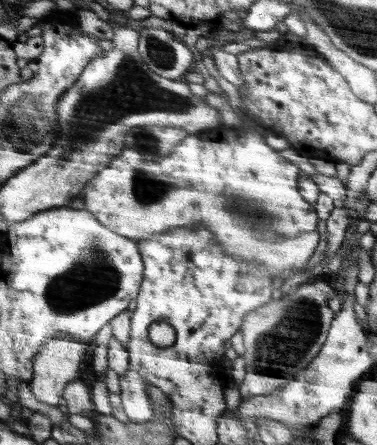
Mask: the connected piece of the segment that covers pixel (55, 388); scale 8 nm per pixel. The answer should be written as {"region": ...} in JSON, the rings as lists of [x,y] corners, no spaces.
{"region":[[[67,335],[48,342],[34,360],[34,394],[50,406],[60,406],[68,384],[78,378],[80,364],[91,349],[90,344]]]}

